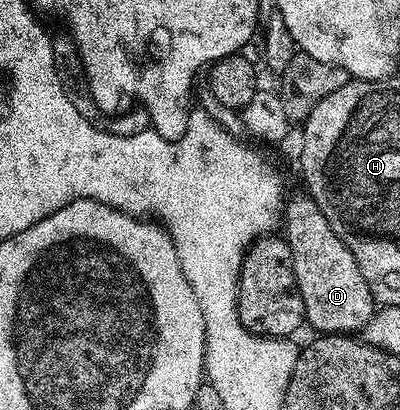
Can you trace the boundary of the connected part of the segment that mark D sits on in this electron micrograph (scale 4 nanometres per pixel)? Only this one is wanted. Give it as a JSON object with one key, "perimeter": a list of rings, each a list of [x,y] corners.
{"perimeter":[[[307,195],[292,197],[289,201],[287,198],[282,209],[282,229],[283,225],[282,236],[294,259],[296,286],[302,295],[305,322],[309,326],[312,324],[320,335],[352,335],[363,330],[374,312],[372,292],[350,247],[338,239],[318,203]]]}

